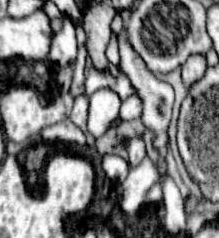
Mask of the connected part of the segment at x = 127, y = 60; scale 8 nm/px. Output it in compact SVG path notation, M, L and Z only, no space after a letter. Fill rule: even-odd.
M124 31L120 33L118 43L120 43L120 67L130 77L132 85L138 89L138 97L142 97L144 101L142 121L148 129L156 133L156 145L164 155L164 145L168 141L166 127L172 115L174 91L168 83L160 81L156 75L146 71L146 67L142 67L142 59L138 59L138 55L134 55L132 47L126 43Z

